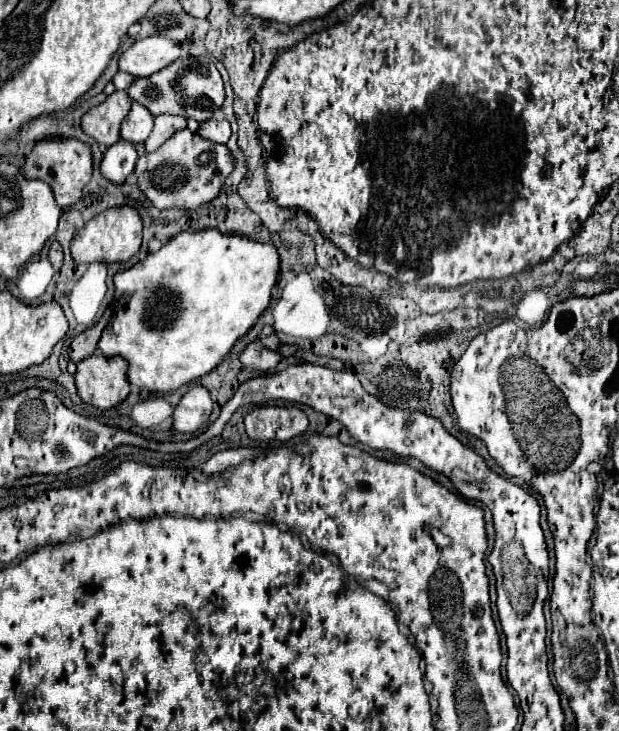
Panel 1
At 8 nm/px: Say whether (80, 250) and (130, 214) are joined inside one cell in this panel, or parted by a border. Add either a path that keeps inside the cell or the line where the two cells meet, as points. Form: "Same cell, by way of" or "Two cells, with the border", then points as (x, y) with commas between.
Same cell, by way of (105, 236)

